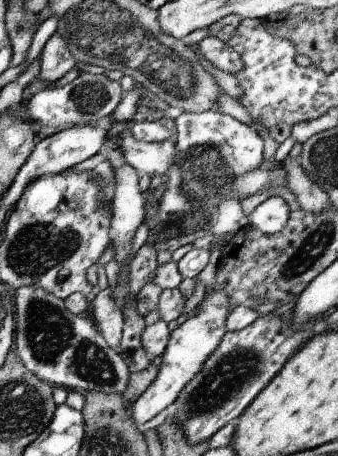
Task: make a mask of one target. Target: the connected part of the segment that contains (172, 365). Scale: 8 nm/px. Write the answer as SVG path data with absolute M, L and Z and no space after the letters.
M211 249L210 252L210 262L199 274L199 280L205 285L206 292L198 303L199 310L197 310L197 314L191 316L191 318L188 318L183 324L170 332L169 344L167 344L167 348L163 352L163 362L161 362L159 374L151 384L151 387L132 403L131 416L133 416L133 420L137 424L144 424L150 421L177 400L179 392L197 376L201 366L217 350L217 346L221 344L221 340L226 334L225 322L228 318L229 298L227 298L227 294L223 290L221 292L213 290L215 272L217 272L217 266L221 261L222 250Z

